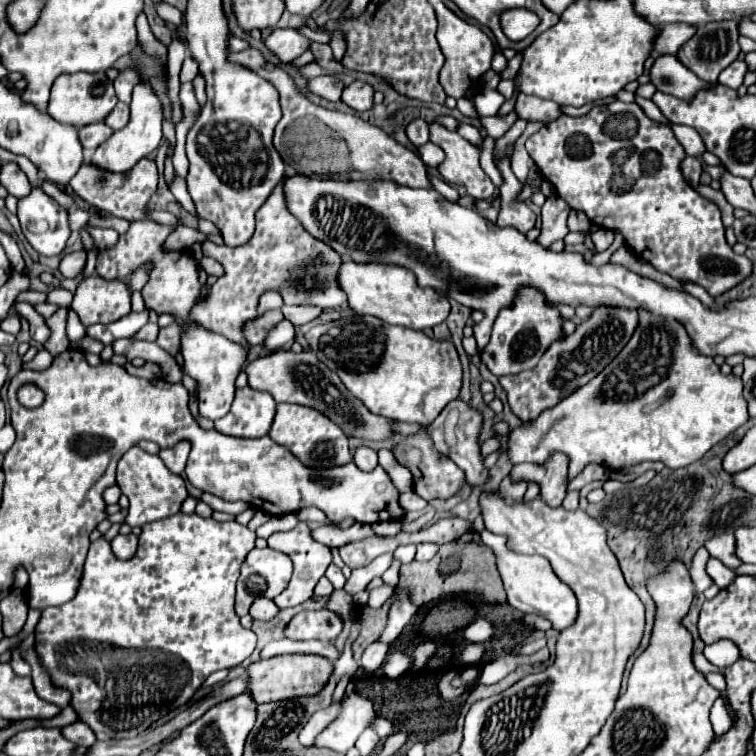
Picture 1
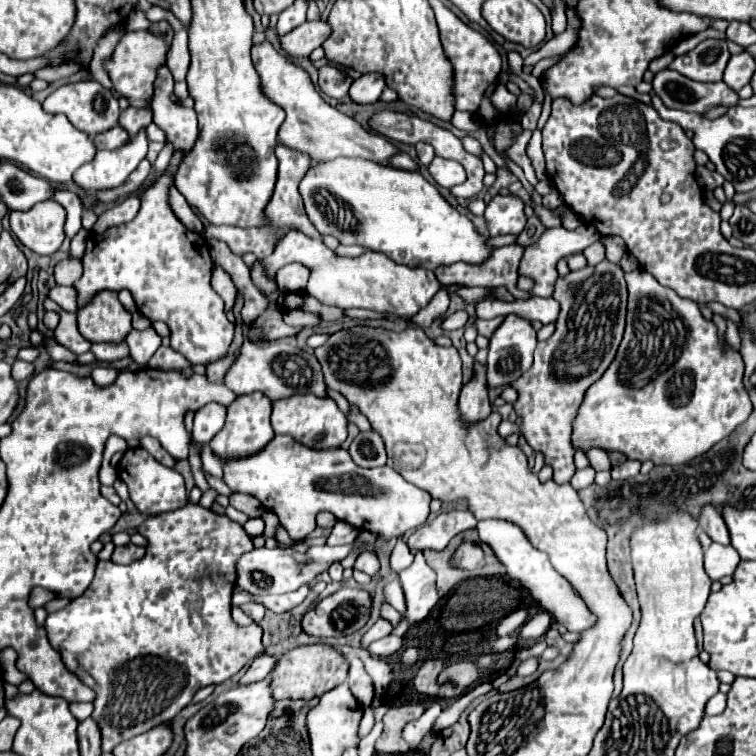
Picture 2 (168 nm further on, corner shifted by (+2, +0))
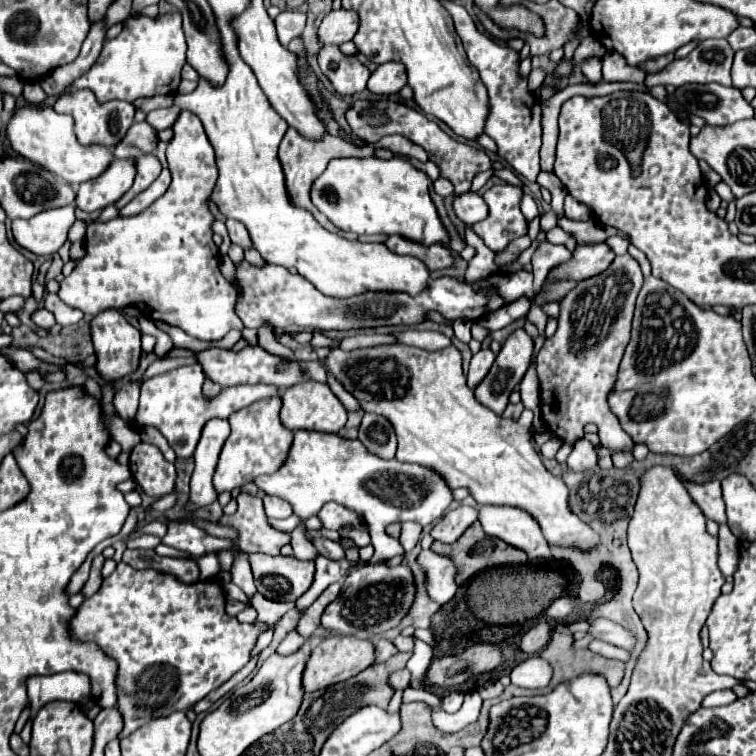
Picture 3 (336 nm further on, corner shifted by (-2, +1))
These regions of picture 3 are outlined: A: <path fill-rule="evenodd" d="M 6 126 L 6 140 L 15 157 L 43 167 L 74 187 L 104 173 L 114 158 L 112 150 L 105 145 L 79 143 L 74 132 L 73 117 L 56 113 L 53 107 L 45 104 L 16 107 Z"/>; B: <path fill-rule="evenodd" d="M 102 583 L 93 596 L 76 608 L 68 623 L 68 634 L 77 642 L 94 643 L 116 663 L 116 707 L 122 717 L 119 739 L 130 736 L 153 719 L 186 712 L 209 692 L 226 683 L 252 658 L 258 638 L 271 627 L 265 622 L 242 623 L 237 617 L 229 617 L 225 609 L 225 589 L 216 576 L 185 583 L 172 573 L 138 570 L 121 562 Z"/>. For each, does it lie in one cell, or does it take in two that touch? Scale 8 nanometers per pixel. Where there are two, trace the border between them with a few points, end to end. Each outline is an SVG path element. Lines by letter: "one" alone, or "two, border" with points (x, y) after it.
A: one
B: one

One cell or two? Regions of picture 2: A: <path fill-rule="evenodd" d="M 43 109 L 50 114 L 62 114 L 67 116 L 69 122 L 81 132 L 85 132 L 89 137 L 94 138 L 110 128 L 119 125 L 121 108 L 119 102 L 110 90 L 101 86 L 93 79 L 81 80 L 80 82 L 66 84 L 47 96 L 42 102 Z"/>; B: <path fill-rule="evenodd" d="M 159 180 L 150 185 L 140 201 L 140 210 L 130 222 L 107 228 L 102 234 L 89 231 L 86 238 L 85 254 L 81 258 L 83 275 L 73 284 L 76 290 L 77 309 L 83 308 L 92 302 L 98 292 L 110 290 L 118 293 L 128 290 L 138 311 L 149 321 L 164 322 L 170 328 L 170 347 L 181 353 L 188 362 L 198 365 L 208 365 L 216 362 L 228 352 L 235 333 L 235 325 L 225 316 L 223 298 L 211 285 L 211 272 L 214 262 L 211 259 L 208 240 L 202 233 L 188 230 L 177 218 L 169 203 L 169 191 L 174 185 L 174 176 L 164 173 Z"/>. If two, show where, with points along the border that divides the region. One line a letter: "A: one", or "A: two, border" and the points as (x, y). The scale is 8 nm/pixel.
A: one
B: one

